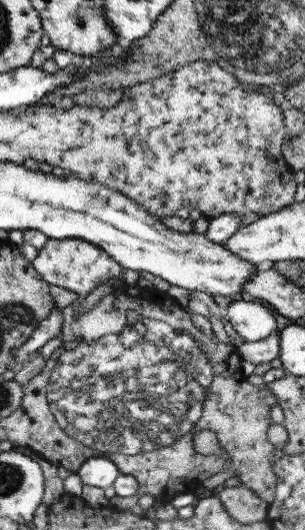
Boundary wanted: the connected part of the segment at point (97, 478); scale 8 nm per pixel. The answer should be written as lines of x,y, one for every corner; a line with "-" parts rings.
97,453
85,460
85,463
82,463
75,473
78,474
84,485
92,485
103,489
111,487
121,474
118,467
110,459

